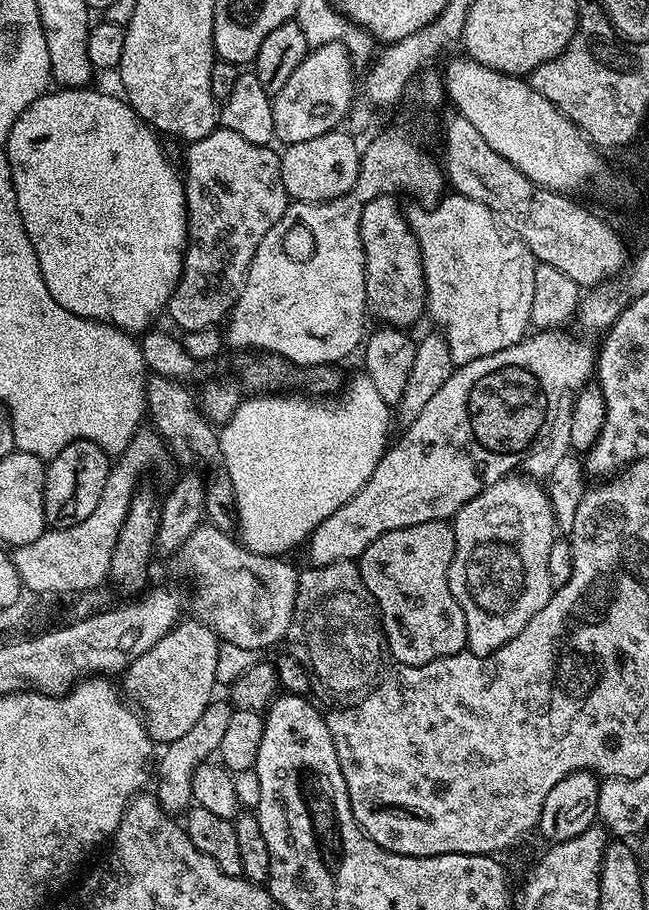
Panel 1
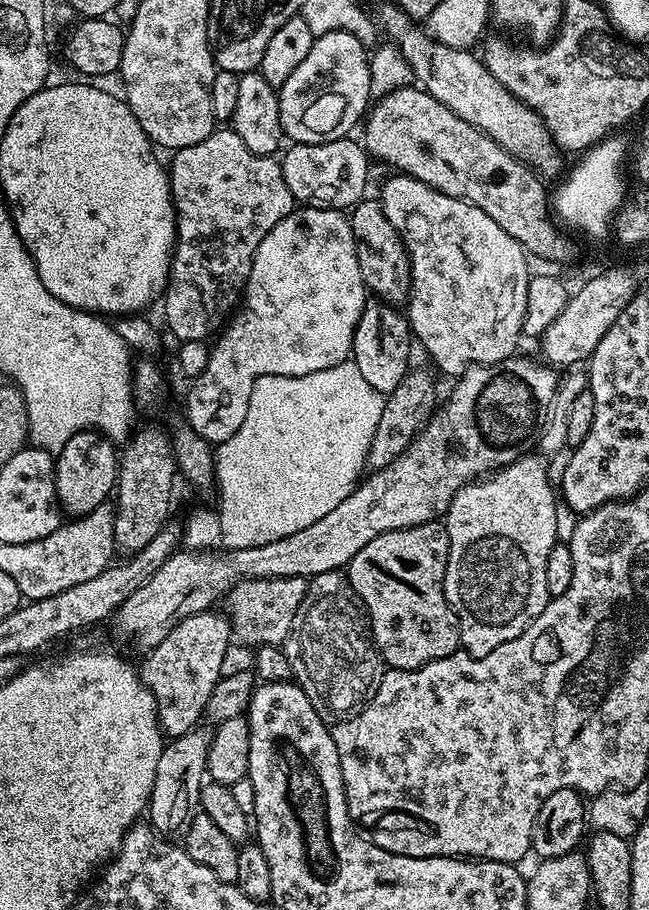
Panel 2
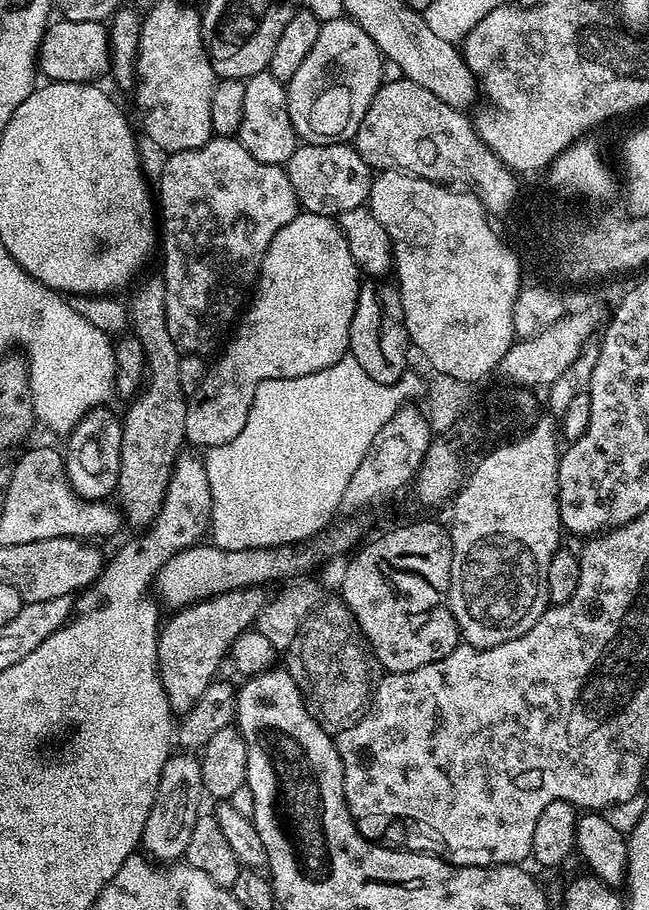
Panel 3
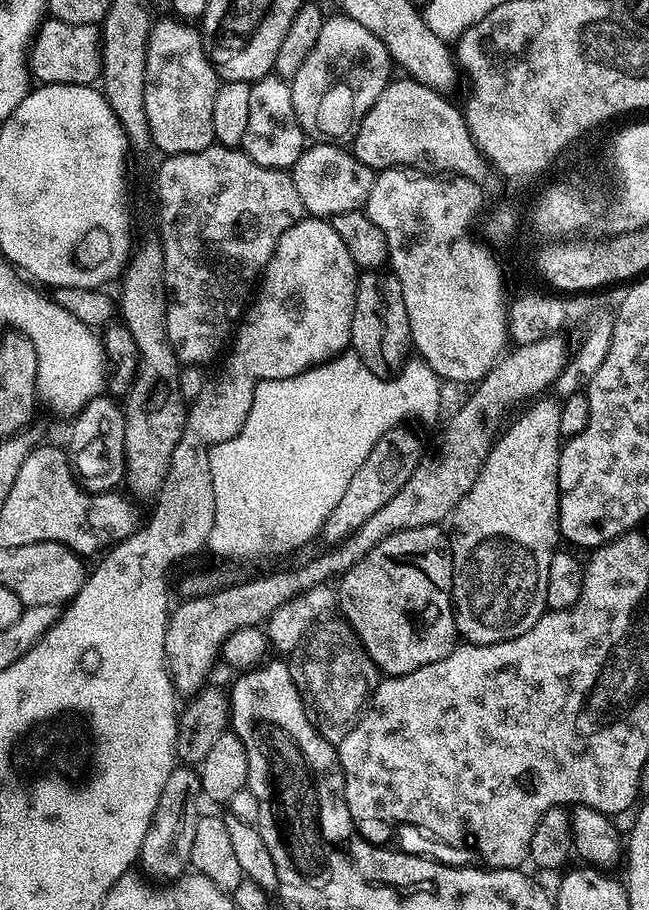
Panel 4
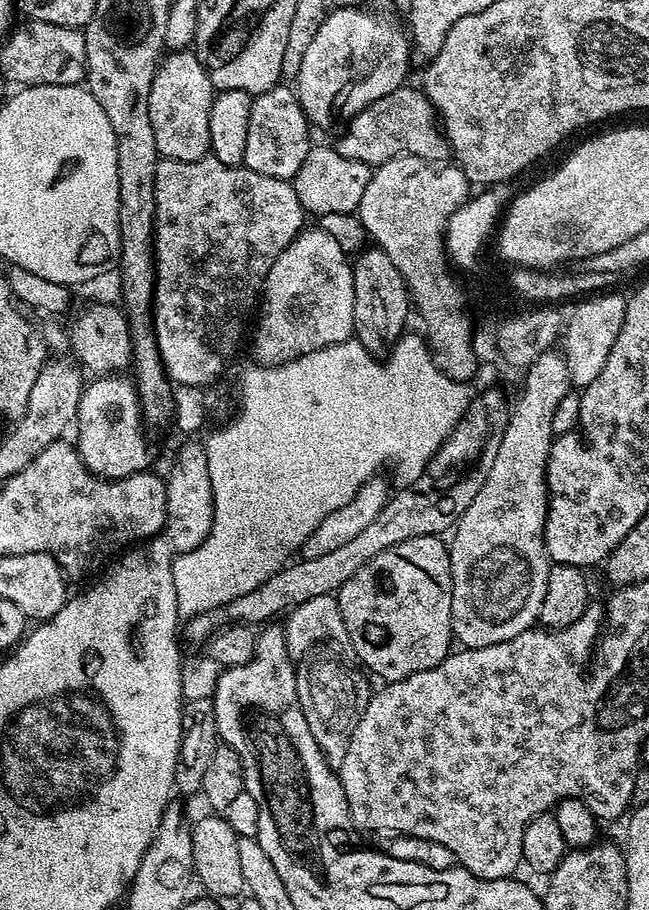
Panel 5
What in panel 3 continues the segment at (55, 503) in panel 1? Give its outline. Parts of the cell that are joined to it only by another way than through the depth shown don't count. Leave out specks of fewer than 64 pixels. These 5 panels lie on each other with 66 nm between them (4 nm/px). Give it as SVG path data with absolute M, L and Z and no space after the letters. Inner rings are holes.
M101 406L88 412L71 432L67 433L68 449L63 449L64 469L73 490L84 500L104 500L117 491L120 482L120 443L122 420Z

